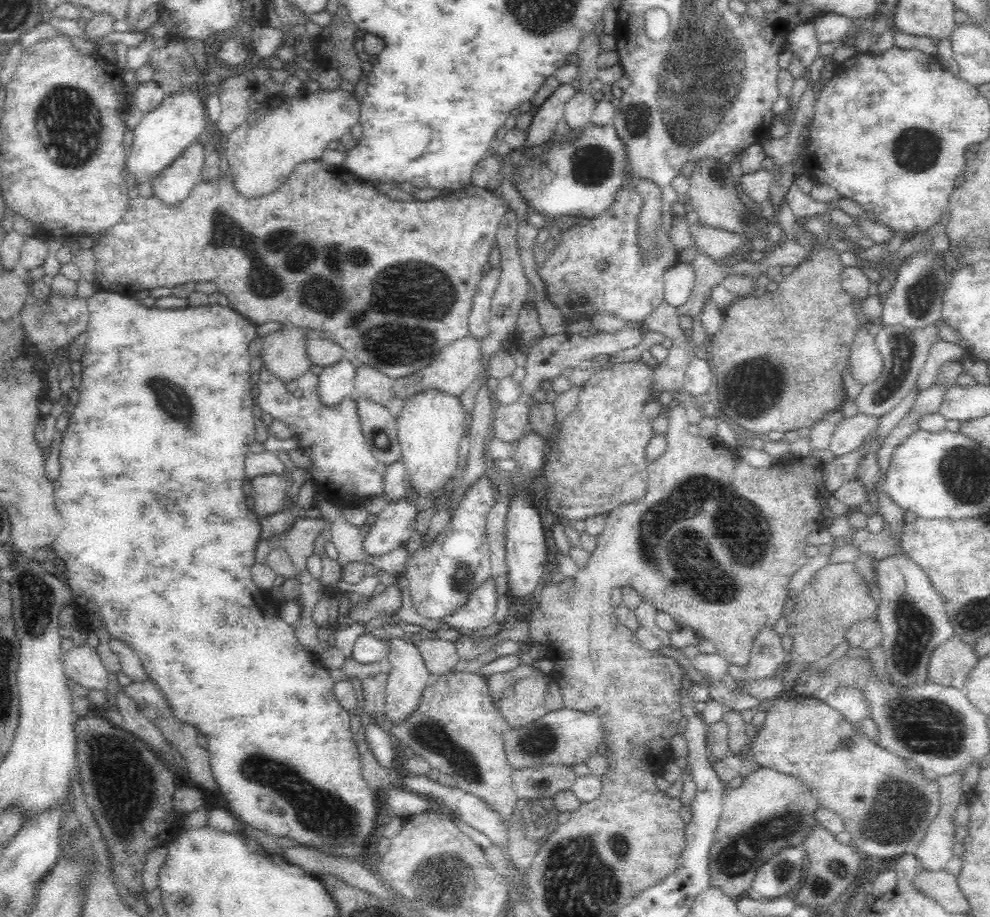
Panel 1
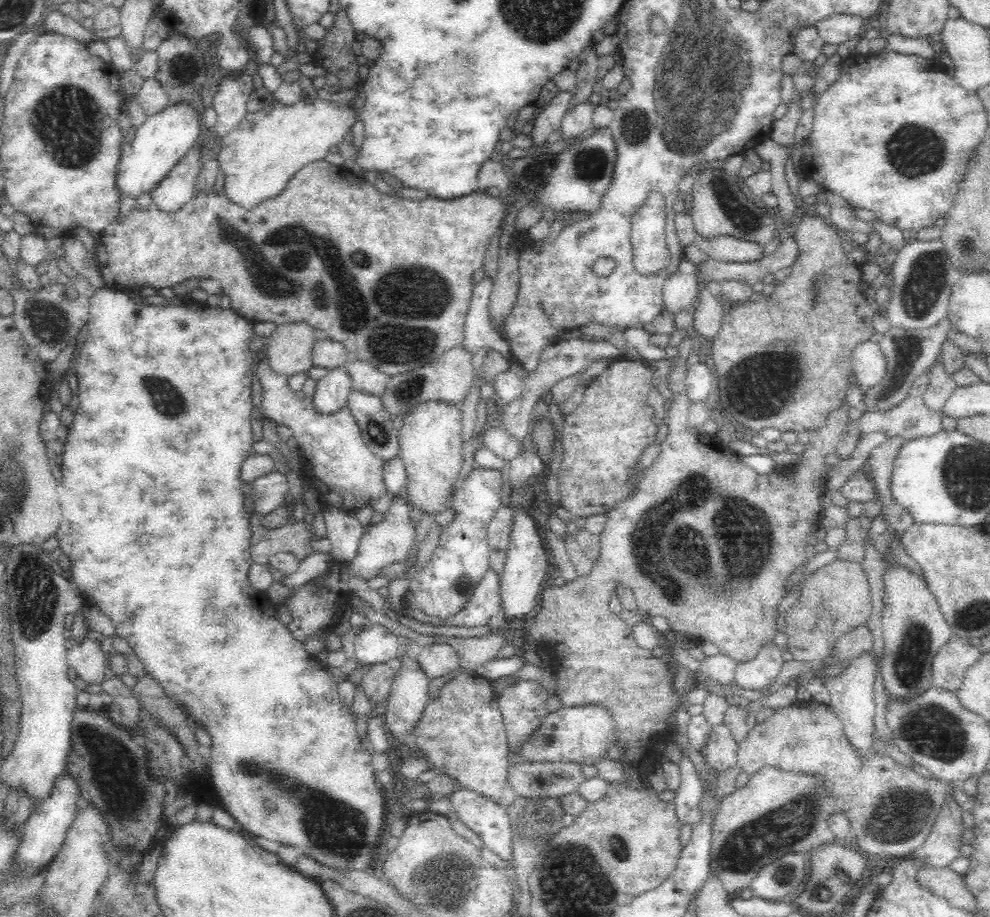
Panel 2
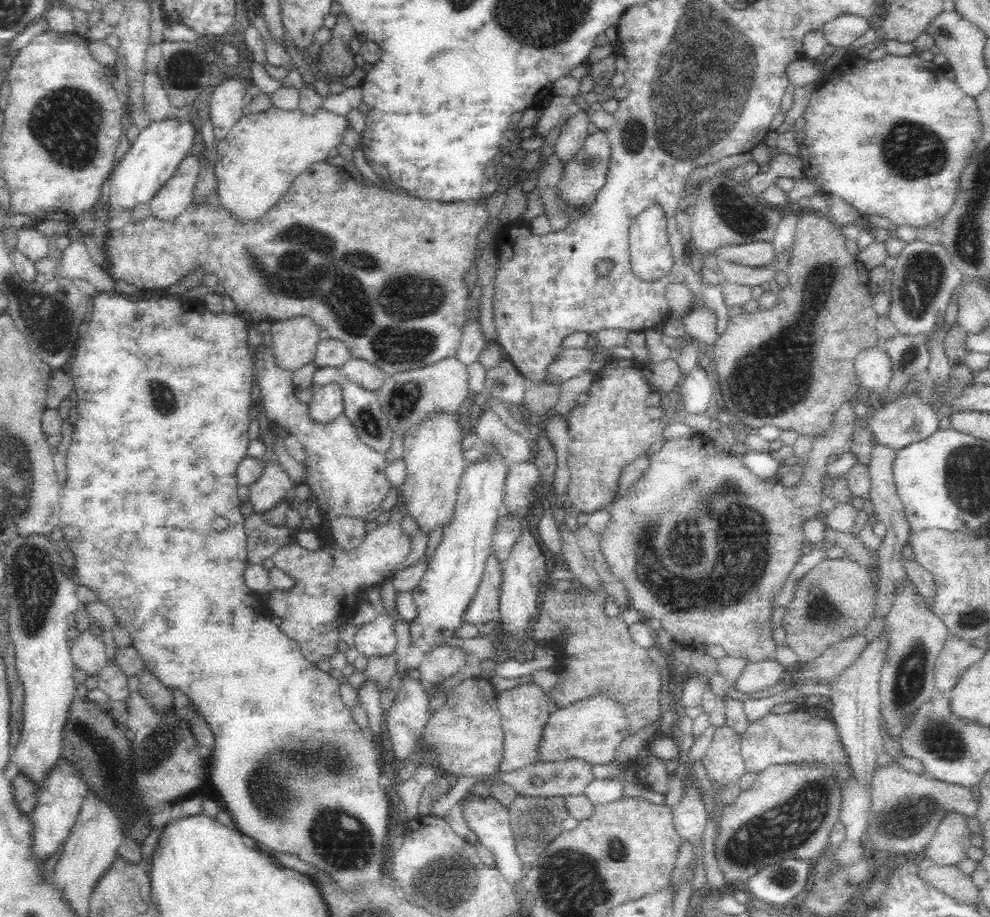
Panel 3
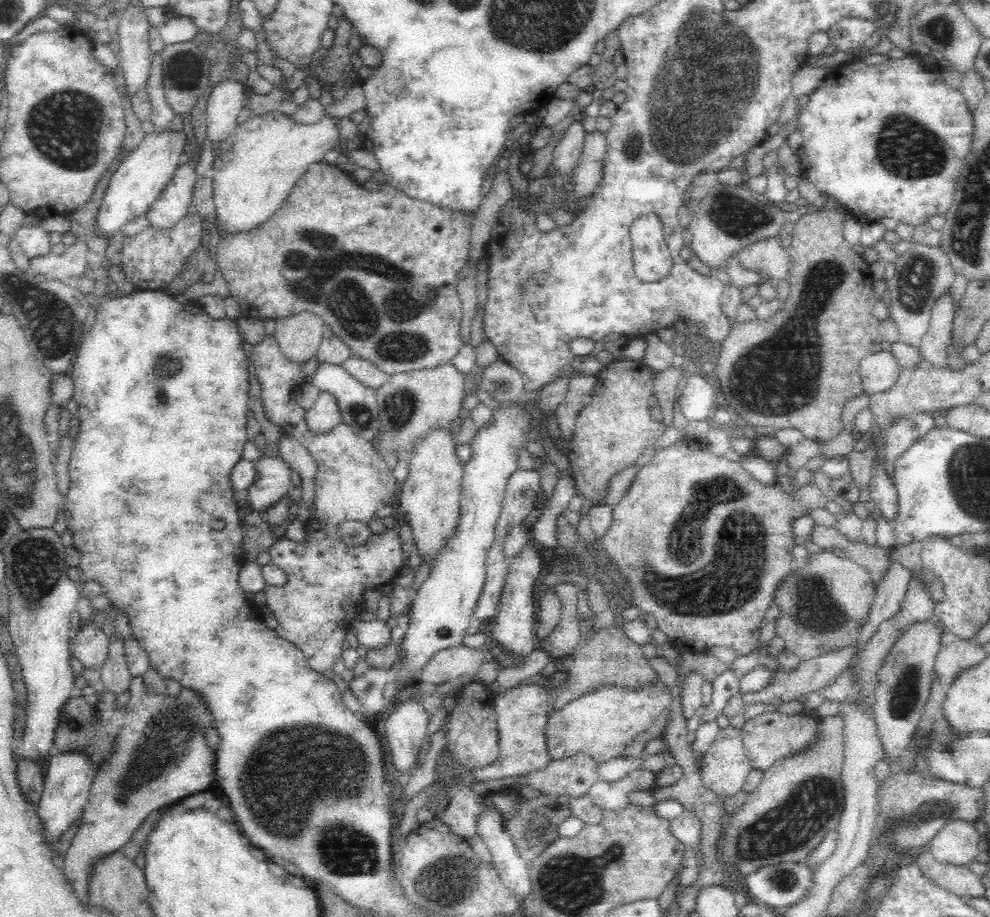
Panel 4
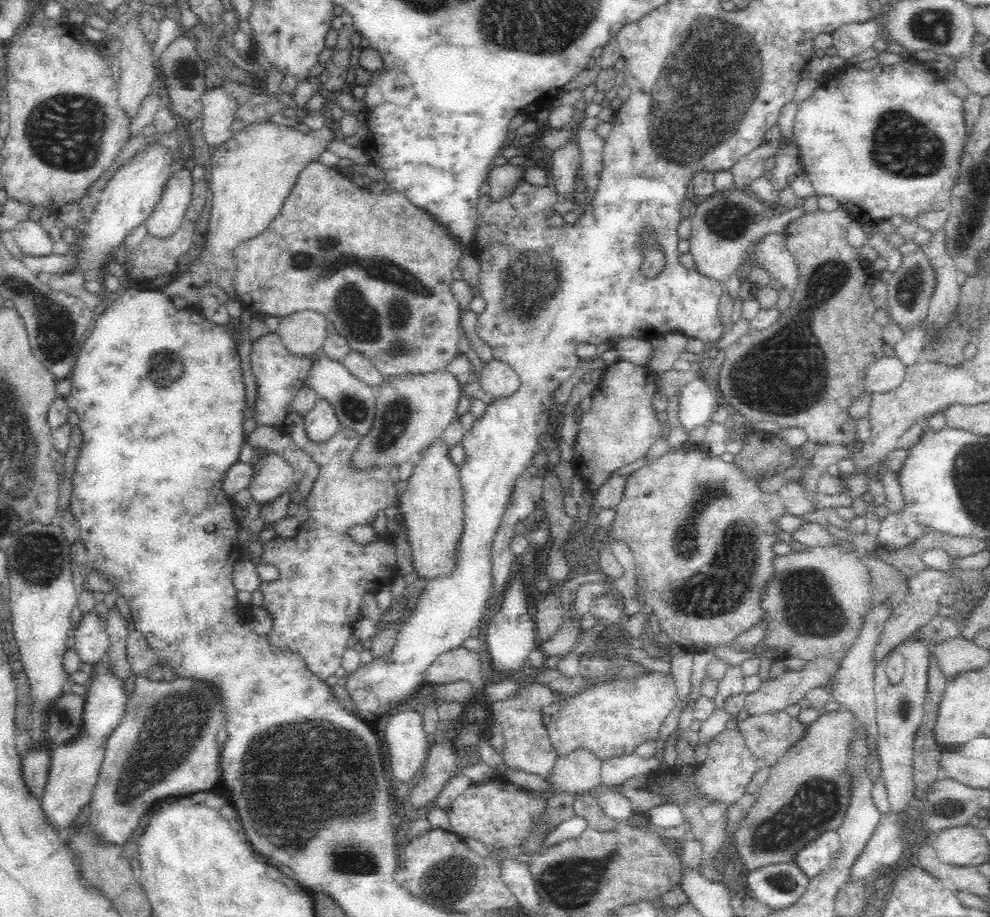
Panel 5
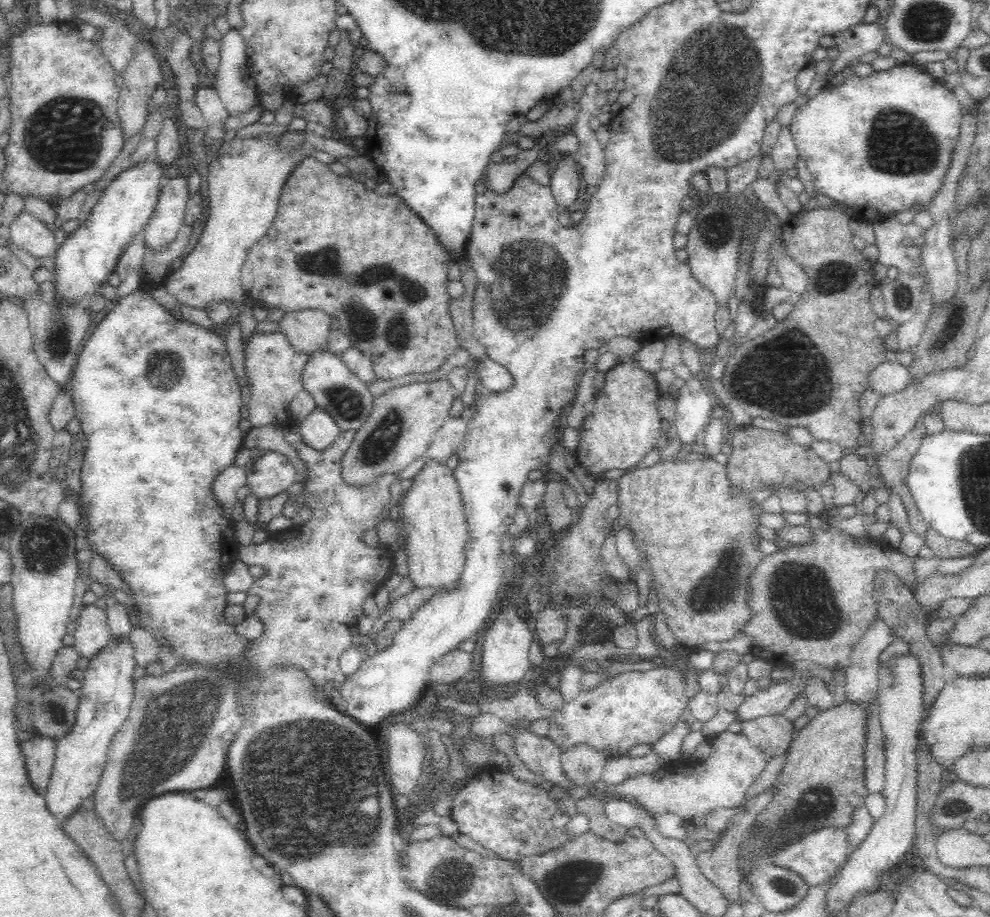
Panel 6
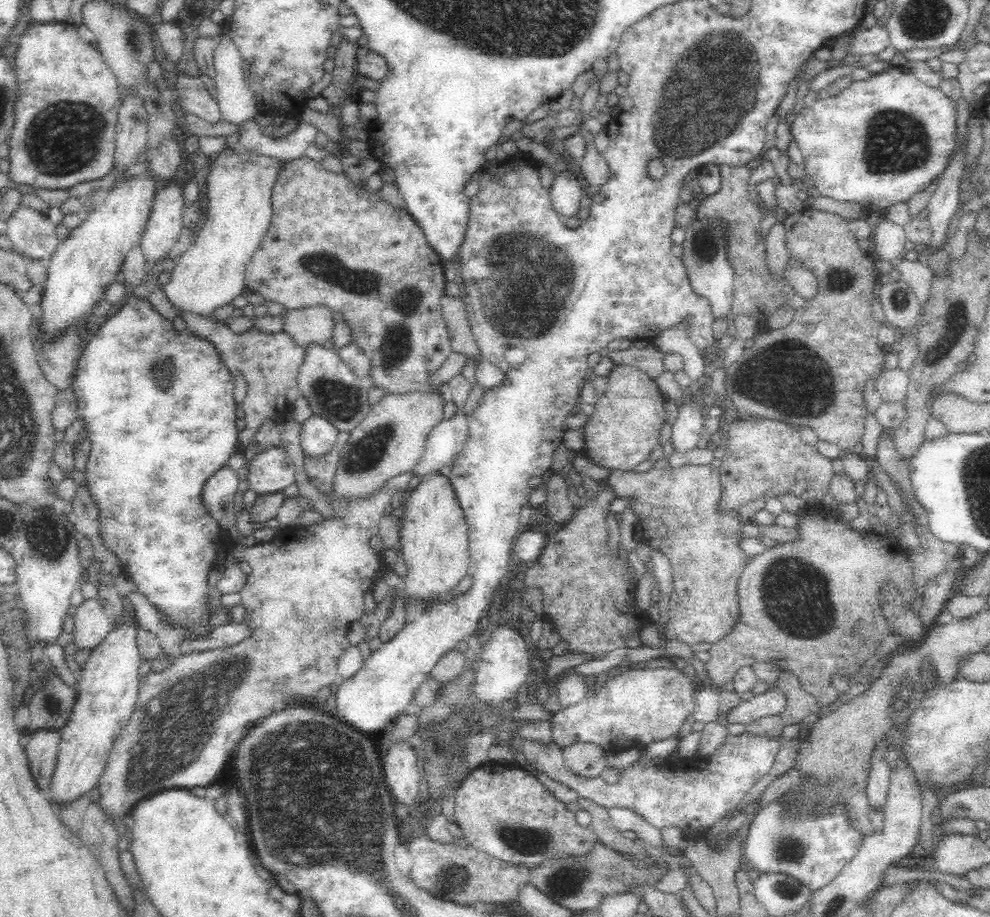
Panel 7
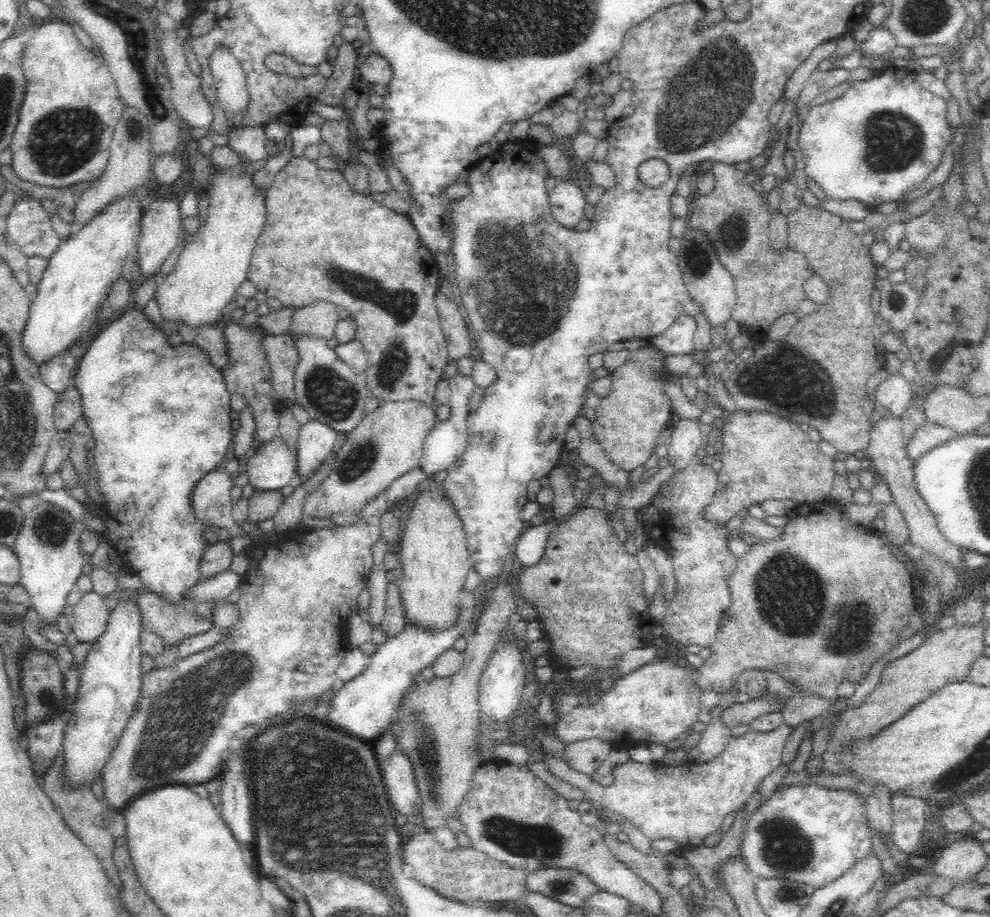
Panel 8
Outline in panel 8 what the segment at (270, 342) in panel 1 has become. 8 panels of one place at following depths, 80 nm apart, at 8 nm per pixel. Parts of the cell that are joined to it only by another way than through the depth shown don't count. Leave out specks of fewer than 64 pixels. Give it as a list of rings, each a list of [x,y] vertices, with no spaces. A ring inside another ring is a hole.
[[[318,300],[310,306],[293,309],[289,322],[292,336],[314,336],[325,341],[335,336],[335,326],[339,321],[339,310],[325,300]]]

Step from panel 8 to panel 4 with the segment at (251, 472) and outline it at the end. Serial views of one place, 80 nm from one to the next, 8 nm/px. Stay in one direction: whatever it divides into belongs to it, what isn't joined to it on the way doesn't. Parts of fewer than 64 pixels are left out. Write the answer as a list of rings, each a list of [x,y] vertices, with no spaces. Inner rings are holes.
[[[267,451],[256,461],[256,480],[247,488],[251,510],[260,512],[276,504],[294,488],[287,462]]]

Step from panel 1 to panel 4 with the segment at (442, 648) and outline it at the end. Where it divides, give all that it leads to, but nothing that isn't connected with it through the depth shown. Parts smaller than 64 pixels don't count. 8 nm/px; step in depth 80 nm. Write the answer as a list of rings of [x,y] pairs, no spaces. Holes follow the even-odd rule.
[[[462,644],[440,650],[419,670],[419,684],[433,686],[466,673],[472,673],[472,679],[480,680],[478,670],[486,659],[484,649],[474,650]]]

